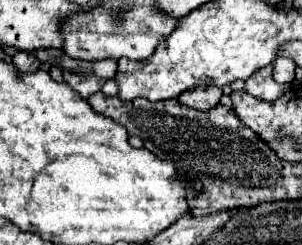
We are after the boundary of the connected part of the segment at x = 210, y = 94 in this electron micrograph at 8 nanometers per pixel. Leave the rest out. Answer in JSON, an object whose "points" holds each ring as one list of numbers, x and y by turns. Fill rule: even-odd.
{"points":[[192,88,192,92,182,92,180,94,180,104,196,108,196,110,210,110,220,102,222,88]]}

